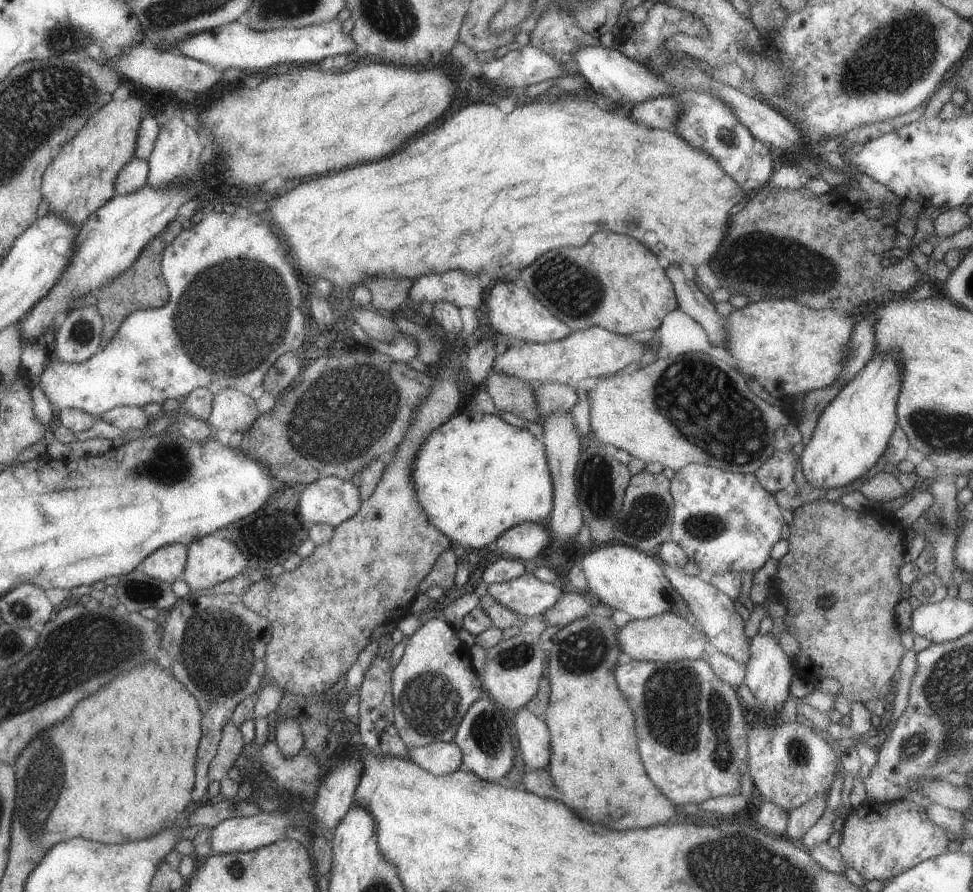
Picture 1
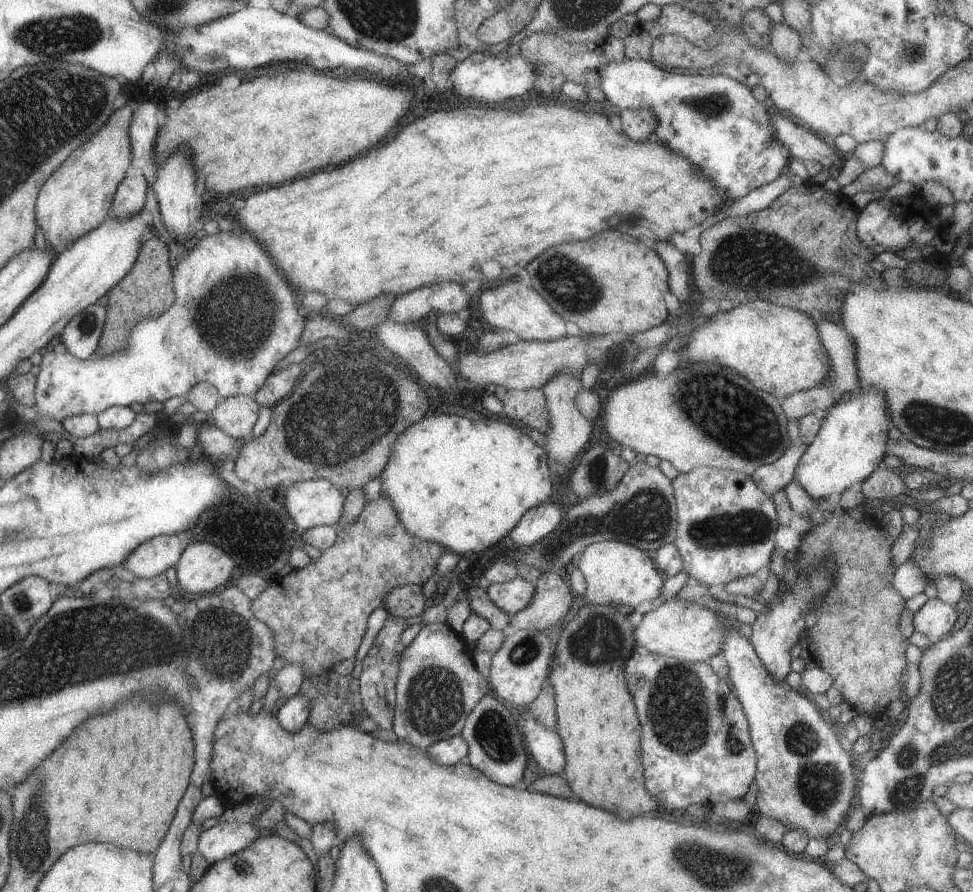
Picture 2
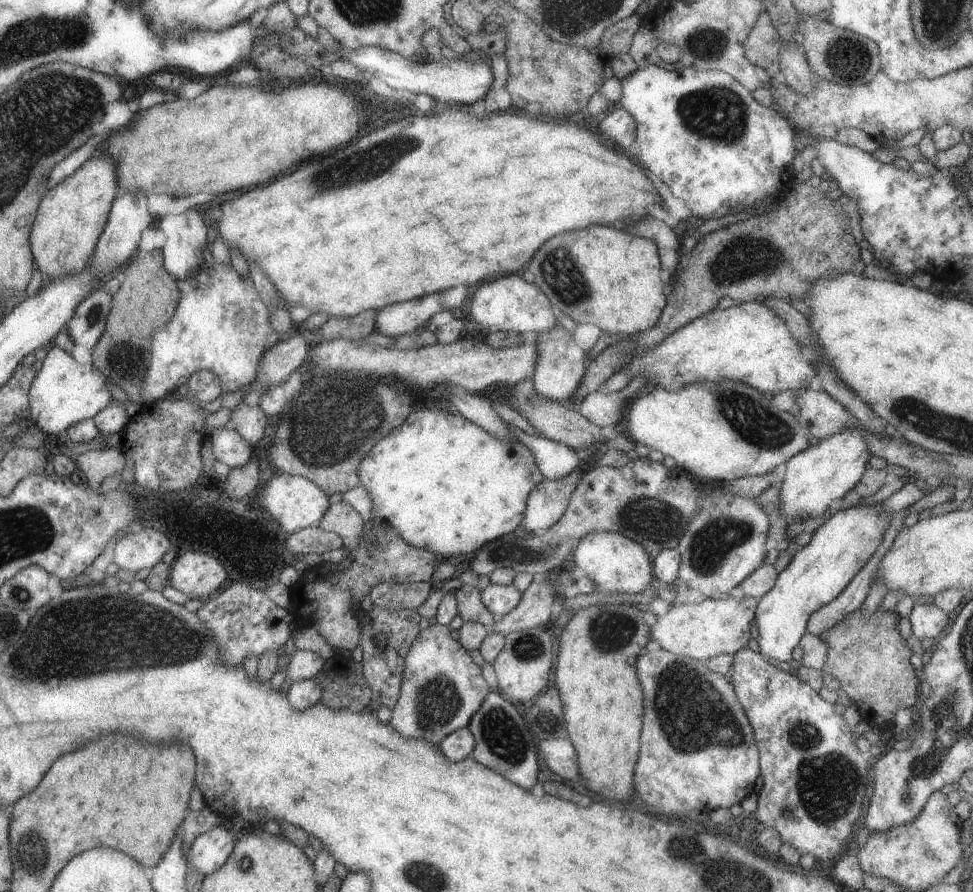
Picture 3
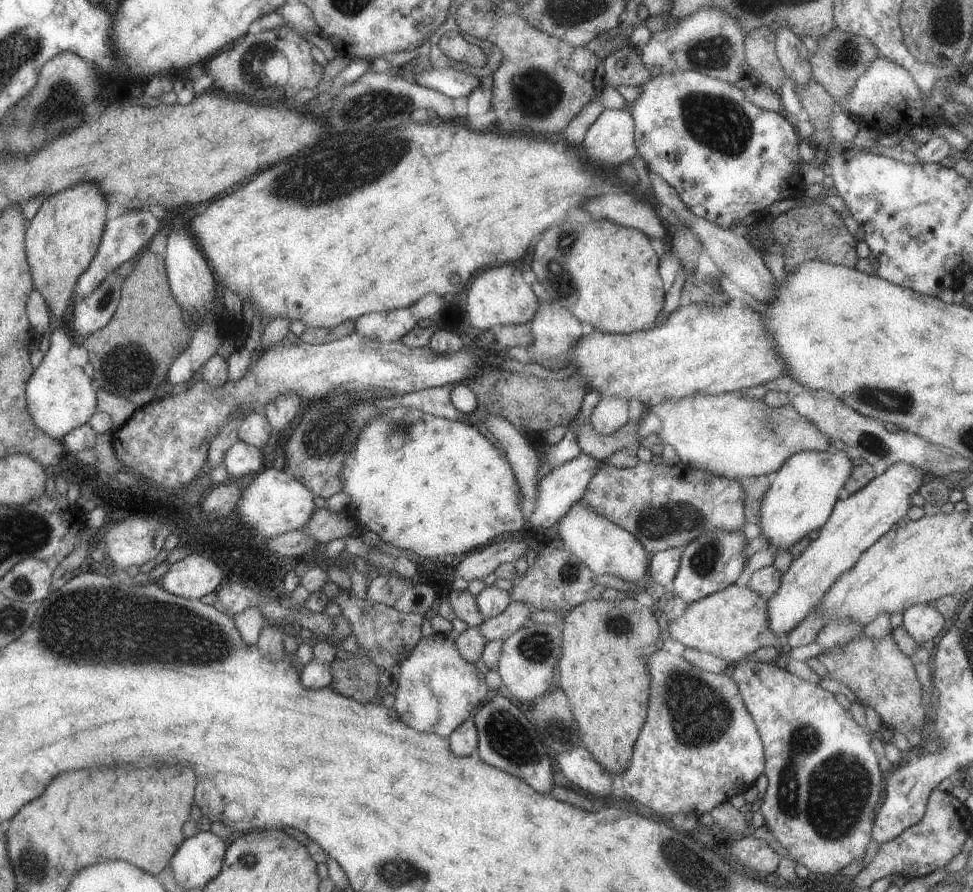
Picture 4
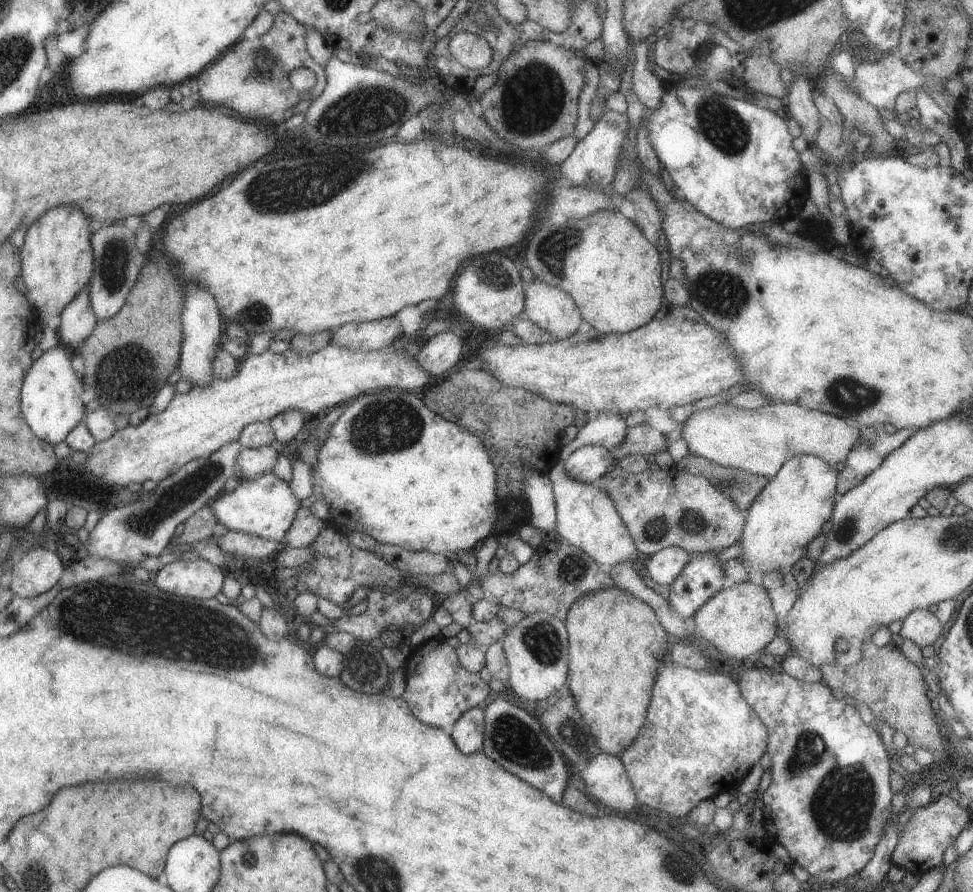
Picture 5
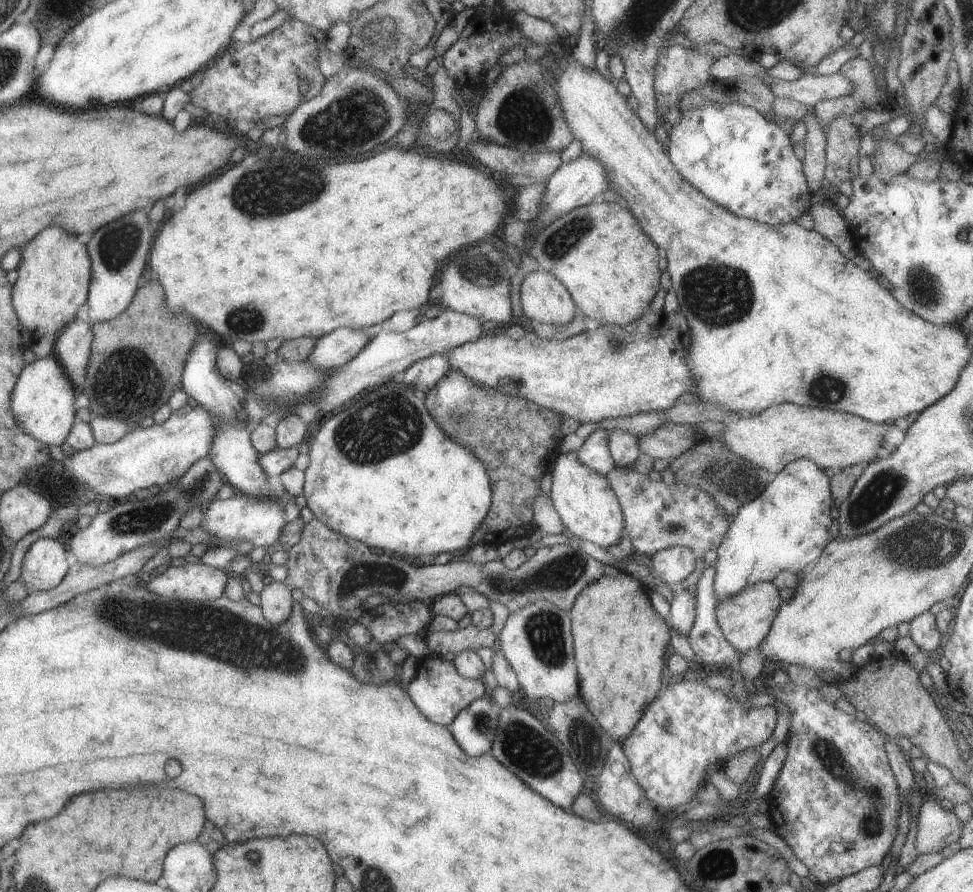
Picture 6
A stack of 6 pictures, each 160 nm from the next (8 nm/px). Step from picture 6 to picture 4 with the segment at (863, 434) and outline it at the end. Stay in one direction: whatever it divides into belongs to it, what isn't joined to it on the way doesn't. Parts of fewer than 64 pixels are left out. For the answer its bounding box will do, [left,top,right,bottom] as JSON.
[645,391,832,480]

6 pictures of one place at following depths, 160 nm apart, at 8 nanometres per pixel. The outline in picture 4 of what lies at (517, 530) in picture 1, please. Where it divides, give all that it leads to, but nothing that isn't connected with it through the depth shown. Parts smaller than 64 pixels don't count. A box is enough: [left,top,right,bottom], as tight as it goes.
[527,452,599,528]

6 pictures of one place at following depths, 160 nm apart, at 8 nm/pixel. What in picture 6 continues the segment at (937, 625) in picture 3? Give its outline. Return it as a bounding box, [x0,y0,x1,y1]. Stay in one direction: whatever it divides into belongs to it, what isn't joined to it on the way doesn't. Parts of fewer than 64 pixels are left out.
[909,611,944,658]

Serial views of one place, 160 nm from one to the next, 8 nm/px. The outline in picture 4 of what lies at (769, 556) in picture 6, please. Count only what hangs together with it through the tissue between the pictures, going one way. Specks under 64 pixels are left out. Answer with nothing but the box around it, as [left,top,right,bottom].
[755,450,850,550]

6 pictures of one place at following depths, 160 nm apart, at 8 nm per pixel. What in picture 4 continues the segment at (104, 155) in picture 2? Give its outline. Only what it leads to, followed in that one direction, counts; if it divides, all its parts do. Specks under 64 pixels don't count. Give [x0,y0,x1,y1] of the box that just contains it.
[24,182,106,322]

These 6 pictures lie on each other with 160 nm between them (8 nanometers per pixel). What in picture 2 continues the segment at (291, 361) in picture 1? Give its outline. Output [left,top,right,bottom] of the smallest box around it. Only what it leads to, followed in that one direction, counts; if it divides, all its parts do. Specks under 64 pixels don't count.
[251,363,302,408]

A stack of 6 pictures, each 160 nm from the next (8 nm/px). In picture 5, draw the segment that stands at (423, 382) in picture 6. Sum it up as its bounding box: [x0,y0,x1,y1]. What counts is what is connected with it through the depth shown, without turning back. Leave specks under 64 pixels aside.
[411,331,463,376]

